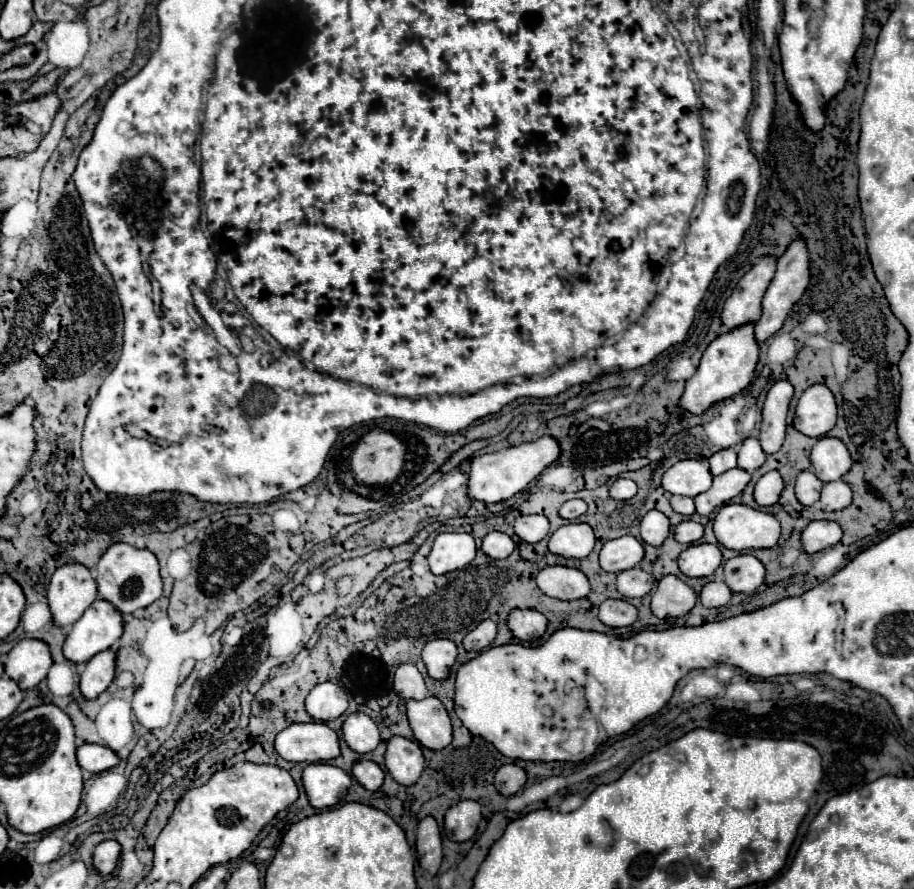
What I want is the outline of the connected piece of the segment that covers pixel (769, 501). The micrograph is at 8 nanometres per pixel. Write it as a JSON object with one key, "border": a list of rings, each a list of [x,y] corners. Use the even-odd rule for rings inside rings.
{"border":[[[770,471],[760,477],[760,481],[754,487],[754,499],[758,505],[774,505],[780,499],[780,493],[784,489],[782,477],[778,471]]]}

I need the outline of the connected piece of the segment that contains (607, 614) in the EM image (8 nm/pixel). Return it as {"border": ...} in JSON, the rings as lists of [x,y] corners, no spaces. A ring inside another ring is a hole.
{"border":[[[606,599],[600,605],[600,621],[608,627],[628,627],[636,621],[636,607],[622,599]]]}

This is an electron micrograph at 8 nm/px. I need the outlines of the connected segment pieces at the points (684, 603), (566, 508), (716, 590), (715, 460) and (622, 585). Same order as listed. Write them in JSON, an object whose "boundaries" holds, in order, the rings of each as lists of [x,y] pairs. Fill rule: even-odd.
{"boundaries":[[[[664,575],[652,595],[652,613],[658,619],[686,615],[696,603],[696,593],[676,575]]],[[[570,499],[566,501],[562,507],[560,507],[560,517],[568,519],[568,521],[574,521],[578,519],[580,515],[584,515],[588,509],[588,505],[582,501],[582,499]]],[[[710,581],[704,585],[700,593],[700,601],[704,607],[722,607],[730,601],[732,591],[724,581]]],[[[722,449],[722,451],[714,453],[708,461],[710,461],[712,475],[720,475],[720,473],[736,467],[736,451],[734,449]]],[[[640,567],[620,571],[616,577],[616,589],[624,597],[644,597],[646,593],[650,593],[652,585],[654,585],[652,575],[642,571]]]]}

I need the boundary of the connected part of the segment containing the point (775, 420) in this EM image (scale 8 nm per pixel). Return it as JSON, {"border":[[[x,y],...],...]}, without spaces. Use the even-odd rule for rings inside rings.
{"border":[[[786,379],[776,381],[766,395],[762,409],[762,427],[760,427],[760,443],[766,453],[776,453],[784,441],[786,415],[792,395],[794,387]]]}

